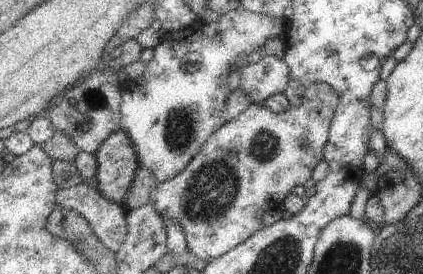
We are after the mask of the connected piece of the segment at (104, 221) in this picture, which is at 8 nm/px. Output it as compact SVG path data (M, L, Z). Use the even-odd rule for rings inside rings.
M80 184L68 189L59 190L57 193L57 203L68 211L74 210L88 220L94 235L111 251L116 252L122 249L126 237L128 237L128 221L126 221L126 211L122 204L106 201L104 195L100 195L98 189L88 189L86 185Z

